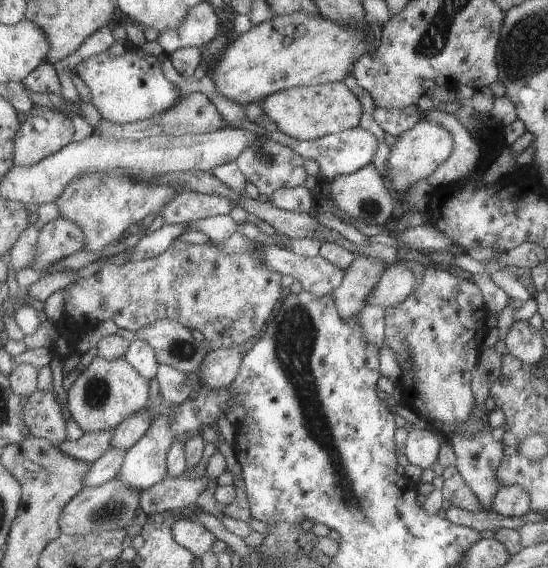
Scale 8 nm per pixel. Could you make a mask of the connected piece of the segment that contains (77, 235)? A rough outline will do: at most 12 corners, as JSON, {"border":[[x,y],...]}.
{"border":[[58,217],[37,234],[30,266],[48,268],[85,245],[80,226]]}

